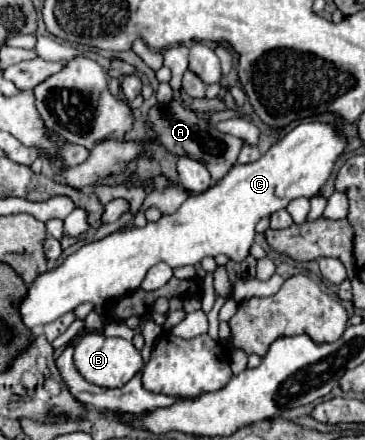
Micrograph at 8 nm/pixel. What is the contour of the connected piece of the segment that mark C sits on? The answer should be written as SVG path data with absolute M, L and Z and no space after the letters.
M301 123L295 129L291 129L283 139L279 139L275 145L269 147L261 159L247 165L235 165L215 187L209 187L207 191L199 195L189 195L185 203L171 215L163 215L157 223L147 223L145 227L133 227L133 229L121 229L115 231L99 241L83 245L79 251L69 255L59 267L45 271L35 277L31 283L27 295L23 297L19 305L21 321L27 329L33 329L37 325L47 325L61 315L73 311L81 303L93 303L94 306L103 305L108 301L118 300L121 295L127 295L129 291L135 291L149 267L153 267L157 261L165 261L171 267L185 267L195 265L203 257L215 257L219 253L227 255L231 261L241 263L249 255L249 247L253 245L255 237L255 225L263 219L273 215L279 209L285 209L289 201L297 197L313 197L319 193L319 189L325 185L333 171L333 163L343 153L347 145L345 135L339 135L331 123Z

